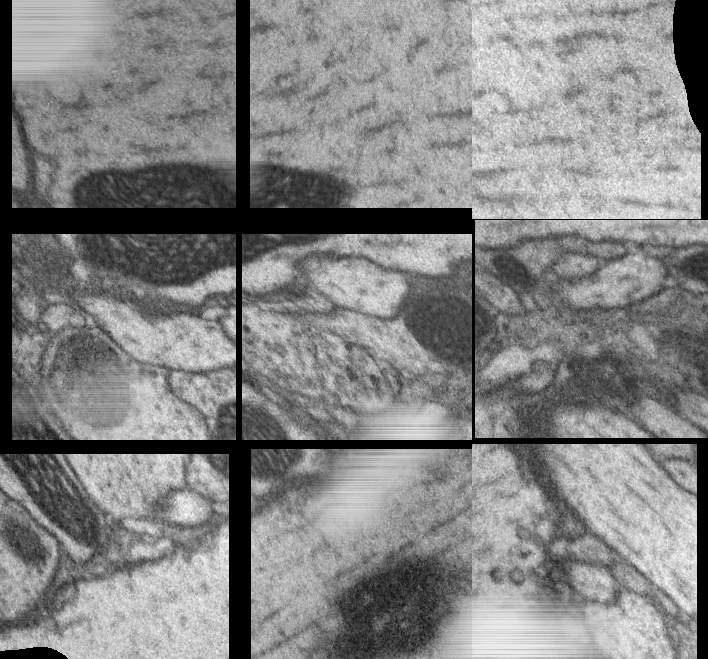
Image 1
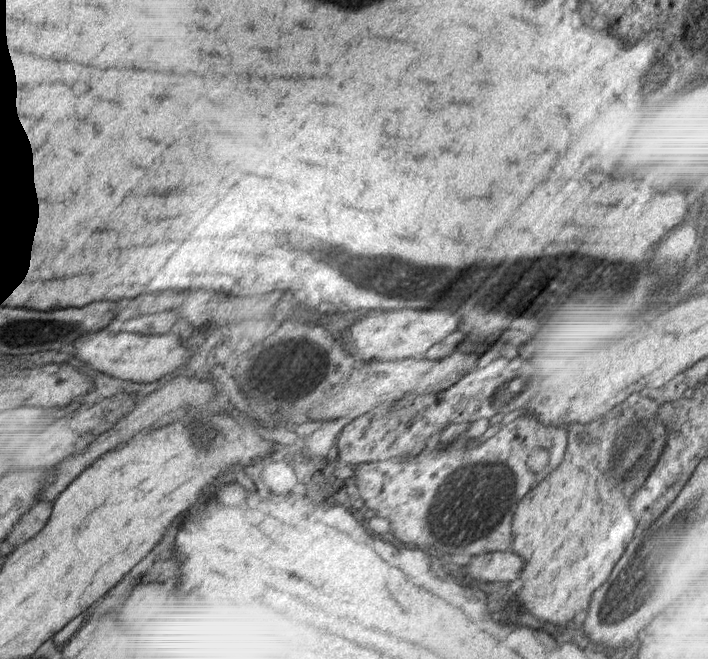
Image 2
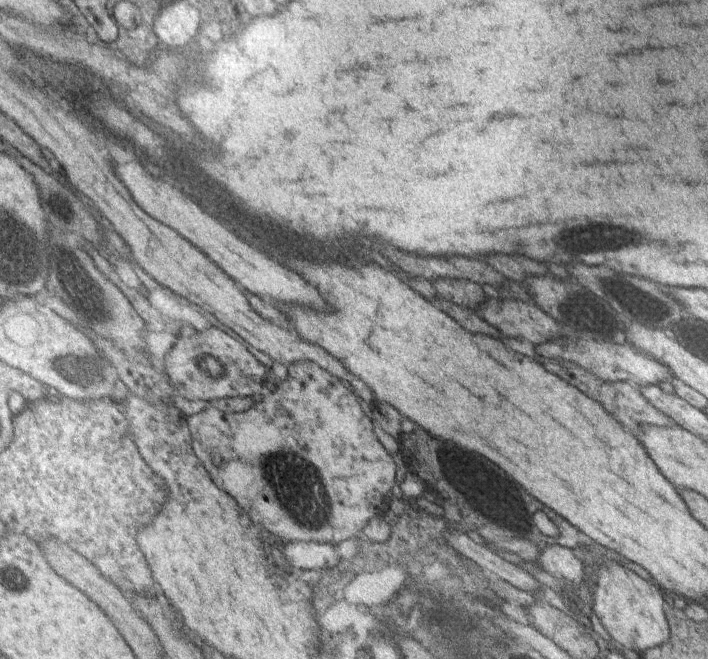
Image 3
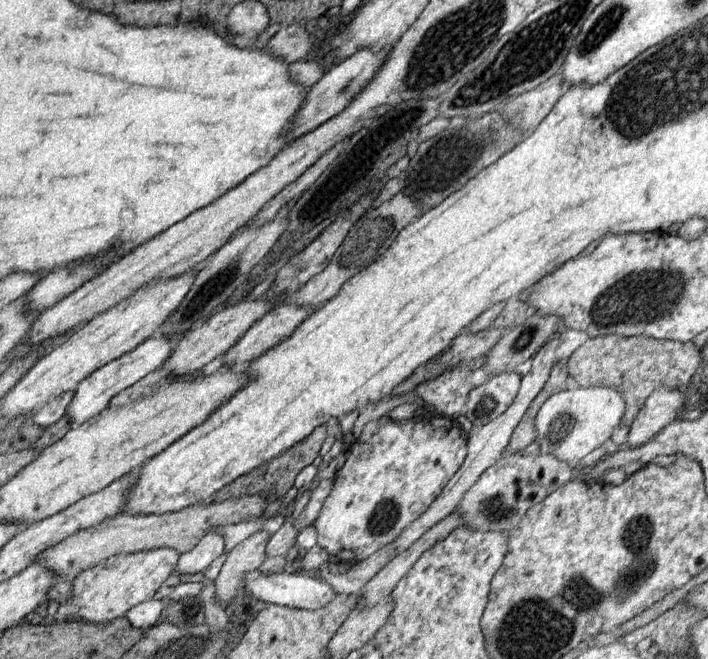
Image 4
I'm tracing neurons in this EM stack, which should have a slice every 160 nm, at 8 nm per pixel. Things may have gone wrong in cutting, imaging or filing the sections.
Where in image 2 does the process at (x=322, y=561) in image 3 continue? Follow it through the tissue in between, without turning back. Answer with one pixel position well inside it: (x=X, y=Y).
(x=505, y=566)

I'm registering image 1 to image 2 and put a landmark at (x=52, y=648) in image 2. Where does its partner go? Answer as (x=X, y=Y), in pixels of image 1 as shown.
(x=666, y=606)

